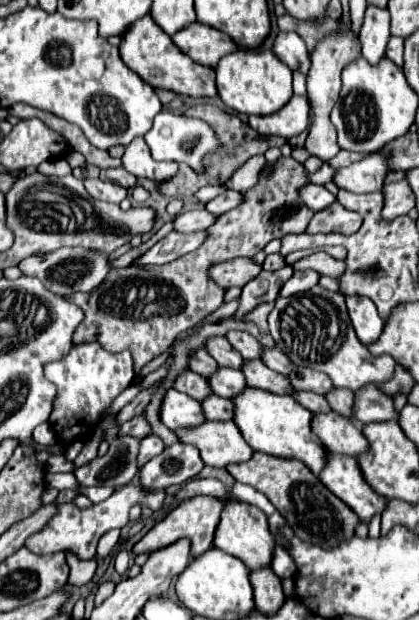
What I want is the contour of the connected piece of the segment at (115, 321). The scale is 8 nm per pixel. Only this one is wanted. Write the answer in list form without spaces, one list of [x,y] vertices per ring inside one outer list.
[[[280,157],[276,163],[268,163],[260,173],[258,173],[258,183],[246,191],[246,201],[238,205],[238,209],[230,209],[230,213],[222,213],[218,221],[210,229],[206,229],[208,237],[206,241],[194,251],[178,257],[176,261],[164,265],[164,267],[124,267],[124,269],[112,269],[106,275],[106,281],[98,285],[98,289],[92,289],[90,293],[72,293],[66,297],[66,301],[74,301],[82,311],[84,319],[74,331],[74,341],[98,341],[106,351],[118,353],[124,349],[130,349],[134,355],[134,367],[140,371],[146,363],[150,363],[154,357],[162,355],[172,341],[176,339],[178,333],[194,327],[200,323],[206,315],[216,311],[222,305],[224,299],[224,289],[218,287],[210,277],[208,277],[208,267],[216,261],[226,261],[234,257],[252,257],[256,255],[268,241],[280,239],[286,233],[302,233],[314,215],[314,211],[306,209],[300,199],[298,191],[302,185],[306,185],[306,173],[304,167],[294,161],[292,157]]]

